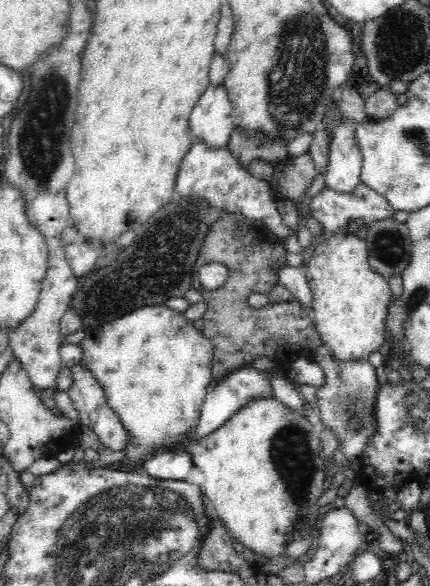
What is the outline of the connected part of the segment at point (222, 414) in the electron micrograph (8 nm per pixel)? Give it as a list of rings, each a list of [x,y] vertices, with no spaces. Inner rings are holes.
[[[252,366],[234,370],[219,382],[211,382],[198,423],[191,433],[191,441],[198,441],[204,436],[214,433],[235,413],[240,412],[246,405],[250,405],[254,399],[270,399],[270,397],[274,397],[274,392],[269,384],[269,378]]]

